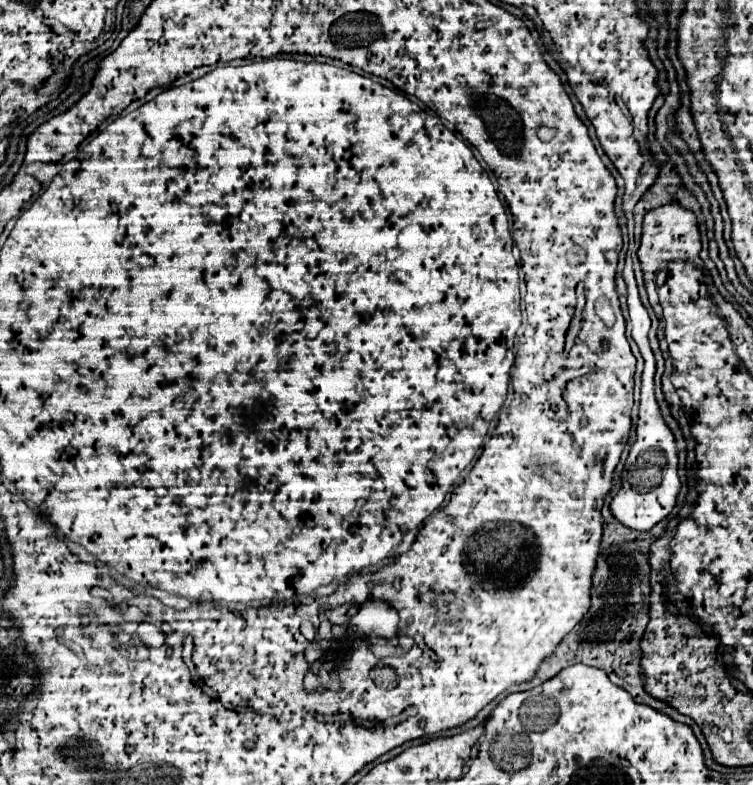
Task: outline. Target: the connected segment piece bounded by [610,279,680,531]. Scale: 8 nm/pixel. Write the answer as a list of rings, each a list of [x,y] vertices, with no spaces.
[[[624,279],[628,289],[628,311],[632,321],[632,339],[636,341],[642,357],[644,357],[644,373],[642,373],[642,397],[640,397],[640,415],[636,425],[636,441],[630,447],[624,471],[622,471],[622,485],[620,491],[610,501],[612,515],[626,527],[636,531],[650,531],[658,521],[662,521],[672,507],[676,505],[676,495],[680,491],[680,479],[678,479],[678,457],[676,457],[676,443],[666,427],[666,423],[660,417],[658,403],[654,399],[654,371],[656,371],[656,359],[650,349],[648,331],[650,331],[650,315],[646,307],[640,301],[636,279]]]

